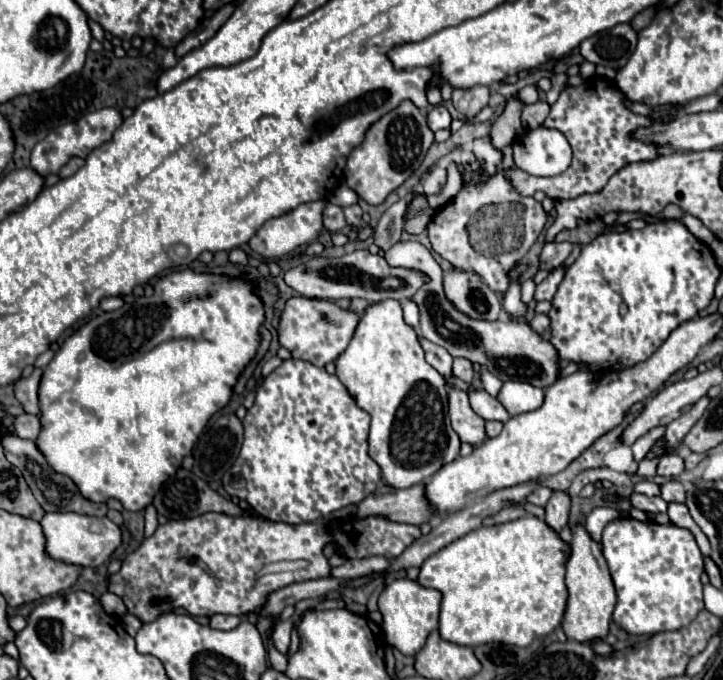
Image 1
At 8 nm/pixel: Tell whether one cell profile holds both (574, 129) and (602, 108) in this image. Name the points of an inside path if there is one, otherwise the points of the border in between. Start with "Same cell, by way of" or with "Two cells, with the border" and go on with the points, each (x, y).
Same cell, by way of (588, 116)

